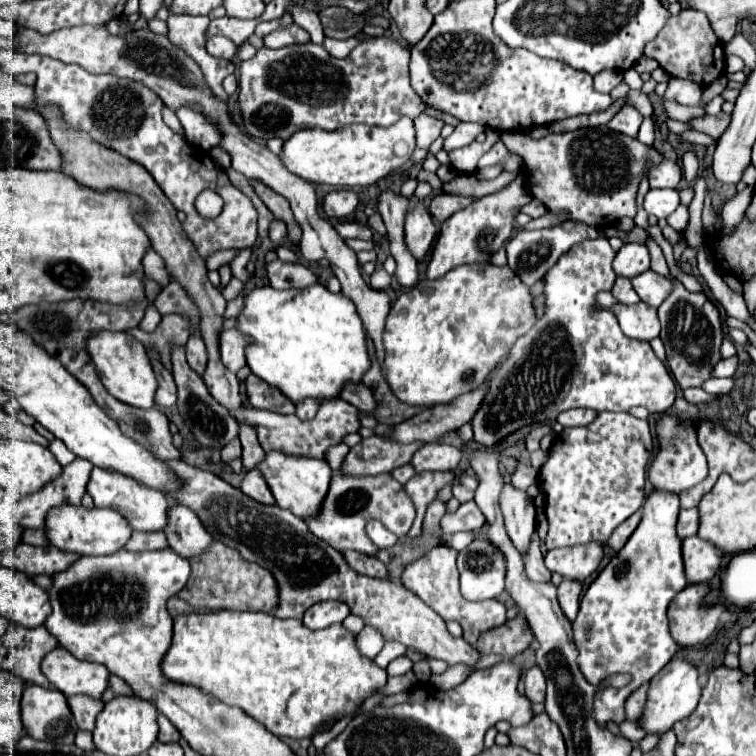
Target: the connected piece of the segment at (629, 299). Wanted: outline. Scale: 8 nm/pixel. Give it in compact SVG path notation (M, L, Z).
M617 277L615 289L613 289L611 293L613 293L613 297L615 297L619 303L623 303L623 305L633 305L633 303L639 303L639 301L641 301L639 295L635 293L635 289L631 287L629 279L625 279L625 277Z

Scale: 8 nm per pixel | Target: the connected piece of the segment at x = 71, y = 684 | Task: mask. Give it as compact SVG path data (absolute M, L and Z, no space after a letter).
M61 647L51 651L51 655L45 655L41 671L65 697L87 695L91 699L101 699L109 687L107 667L77 659Z

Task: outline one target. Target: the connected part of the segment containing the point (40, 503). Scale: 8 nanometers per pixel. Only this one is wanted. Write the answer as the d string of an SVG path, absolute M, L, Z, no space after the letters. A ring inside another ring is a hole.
M77 457L73 463L63 467L63 473L57 479L51 479L49 483L45 483L39 491L31 495L23 495L17 507L21 527L43 529L45 513L51 507L59 503L67 503L67 501L81 503L91 469L93 469L93 463L87 463L85 459Z

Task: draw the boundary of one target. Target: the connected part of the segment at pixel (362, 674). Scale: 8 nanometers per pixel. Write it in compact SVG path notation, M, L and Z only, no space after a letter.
M211 611L211 613L183 613L177 615L173 621L173 641L169 651L165 653L163 661L161 661L161 671L169 681L175 683L183 683L183 685L193 685L197 689L201 689L203 693L209 693L213 697L217 697L219 701L227 703L227 705L235 705L241 707L249 717L253 717L255 721L259 721L267 731L271 731L277 737L293 737L293 739L303 739L303 737L311 737L323 723L331 721L331 719L341 719L345 715L351 715L359 709L359 705L377 689L383 687L387 681L387 673L385 669L377 667L371 659L363 657L357 647L355 647L355 635L351 635L343 625L335 625L335 627L327 627L327 629L319 629L319 631L311 631L307 627L303 627L303 623L299 619L275 619L269 613L251 613L251 611Z

